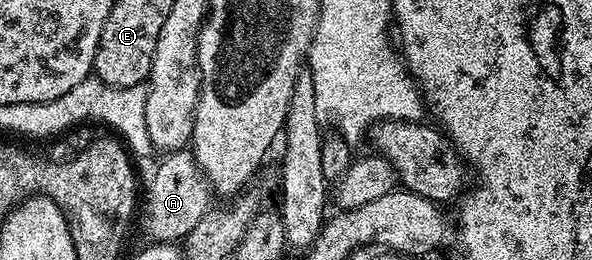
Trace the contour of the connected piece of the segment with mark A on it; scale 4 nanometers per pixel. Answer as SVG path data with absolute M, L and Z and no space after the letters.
M193 151L166 152L163 157L150 180L146 205L143 203L140 208L140 218L142 214L142 232L147 236L147 241L169 244L185 241L192 226L196 226L196 222L200 222L200 218L210 211L212 189L198 169Z

